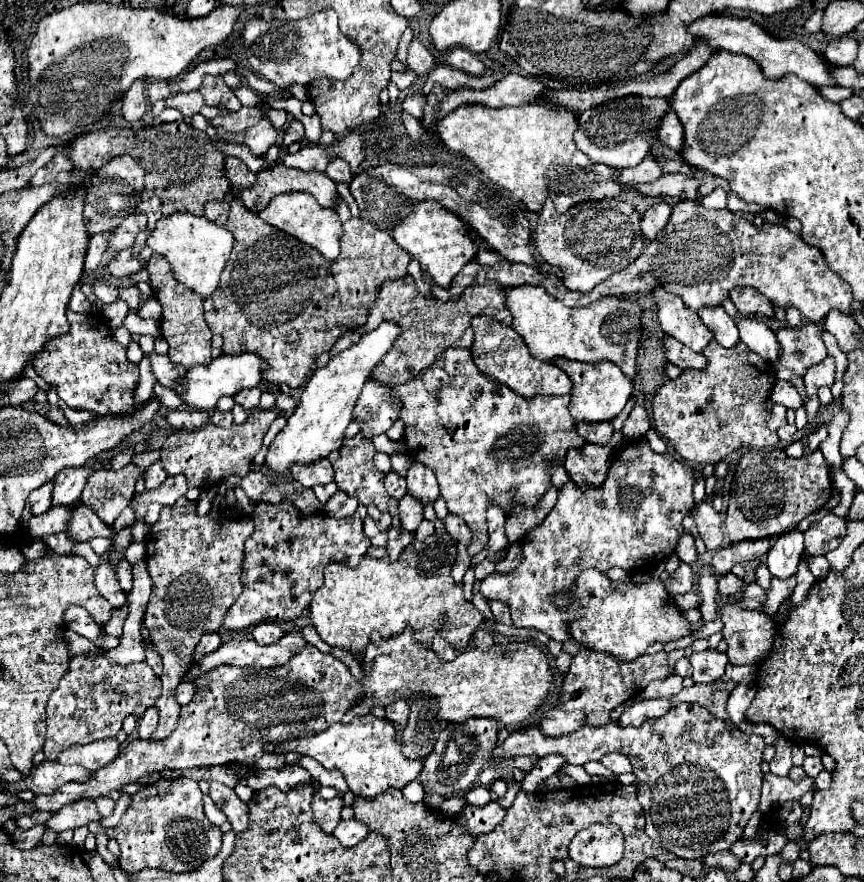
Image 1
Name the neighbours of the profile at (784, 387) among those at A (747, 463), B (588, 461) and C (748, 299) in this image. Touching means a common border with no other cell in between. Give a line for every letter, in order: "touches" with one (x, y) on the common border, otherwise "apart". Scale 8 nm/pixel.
A: apart
B: apart
C: apart

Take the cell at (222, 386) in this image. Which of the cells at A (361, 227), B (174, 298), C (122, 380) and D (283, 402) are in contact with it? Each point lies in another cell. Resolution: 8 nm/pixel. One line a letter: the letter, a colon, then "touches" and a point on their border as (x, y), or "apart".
A: touches (253, 354)
B: touches (201, 364)
C: apart
D: apart

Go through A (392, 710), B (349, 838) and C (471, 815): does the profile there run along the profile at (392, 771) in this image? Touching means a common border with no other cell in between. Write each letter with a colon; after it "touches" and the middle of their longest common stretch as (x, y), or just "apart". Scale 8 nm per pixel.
A: touches (392, 723)
B: apart
C: apart

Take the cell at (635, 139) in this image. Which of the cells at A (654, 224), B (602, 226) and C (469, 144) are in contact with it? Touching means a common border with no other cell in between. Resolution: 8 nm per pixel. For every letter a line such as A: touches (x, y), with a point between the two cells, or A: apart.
A: apart
B: apart
C: touches (584, 152)

